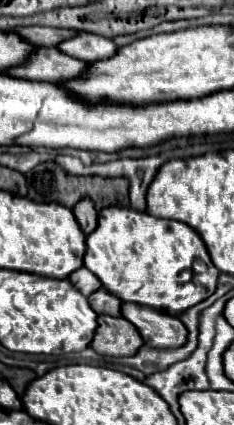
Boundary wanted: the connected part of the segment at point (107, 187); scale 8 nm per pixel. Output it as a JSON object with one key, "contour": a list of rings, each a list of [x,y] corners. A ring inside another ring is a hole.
{"contour":[[[43,162],[39,166],[35,166],[29,174],[27,174],[27,184],[29,184],[29,198],[37,200],[37,202],[59,202],[67,208],[73,208],[77,204],[77,200],[81,198],[91,198],[97,208],[103,208],[103,198],[105,198],[105,206],[109,204],[121,204],[127,206],[129,204],[129,180],[127,178],[101,178],[101,176],[71,176],[65,170],[61,170],[59,164],[55,162]]]}

